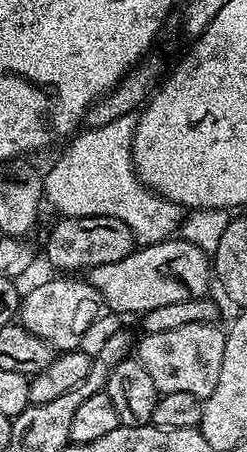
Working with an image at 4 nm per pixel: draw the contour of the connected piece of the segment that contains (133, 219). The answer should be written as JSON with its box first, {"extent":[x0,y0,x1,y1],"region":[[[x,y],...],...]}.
{"extent":[44,113,187,246],"region":[[[131,113],[111,120],[111,124],[82,129],[54,160],[53,167],[44,171],[45,202],[53,205],[61,218],[107,216],[123,220],[131,228],[134,243],[150,246],[174,237],[187,214],[182,206],[154,194],[138,178],[133,166],[137,119],[138,115]]]}

